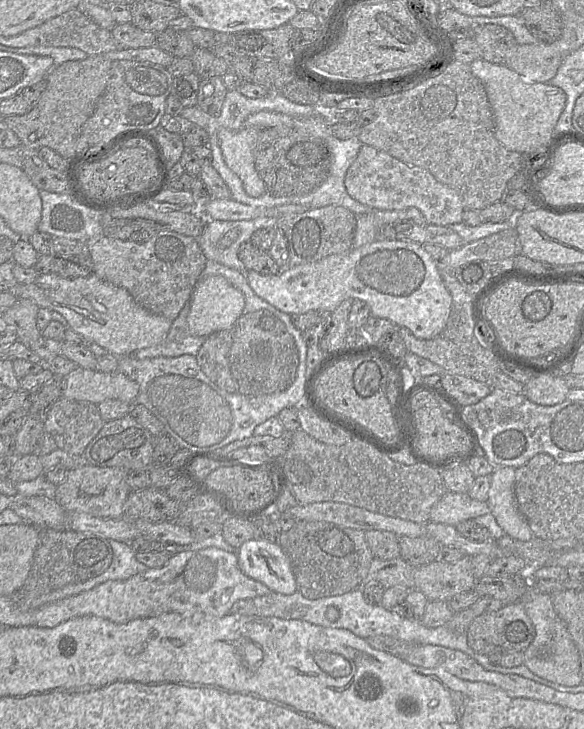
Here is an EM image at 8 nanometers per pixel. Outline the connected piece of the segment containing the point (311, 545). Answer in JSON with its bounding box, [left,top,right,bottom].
[278,520,374,599]

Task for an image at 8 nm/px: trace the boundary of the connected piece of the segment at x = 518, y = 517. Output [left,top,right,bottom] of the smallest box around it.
[487,468,534,541]

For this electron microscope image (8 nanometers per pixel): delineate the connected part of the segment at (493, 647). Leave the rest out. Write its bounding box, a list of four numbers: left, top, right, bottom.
[466,601,535,655]

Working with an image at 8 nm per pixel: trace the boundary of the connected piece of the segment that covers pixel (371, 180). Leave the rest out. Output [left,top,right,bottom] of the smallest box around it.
[345,145,464,226]

